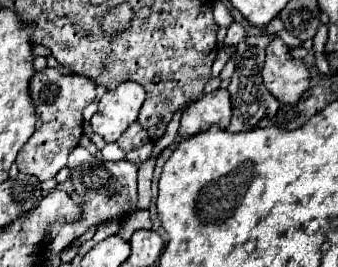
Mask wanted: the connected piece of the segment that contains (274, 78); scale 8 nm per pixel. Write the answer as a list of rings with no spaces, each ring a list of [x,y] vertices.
[[[273,38],[267,46],[261,76],[265,88],[283,104],[297,104],[311,82],[305,64],[291,58],[289,48],[279,38]]]

